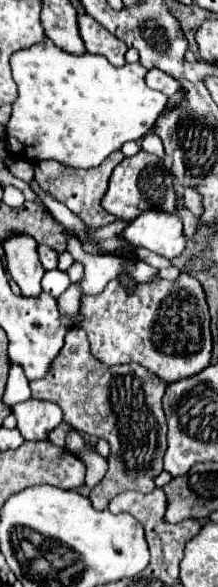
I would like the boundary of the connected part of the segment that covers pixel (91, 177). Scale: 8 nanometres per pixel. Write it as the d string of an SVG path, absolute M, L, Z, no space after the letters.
M116 151L112 153L102 165L94 167L94 169L66 169L62 167L58 161L40 161L36 163L36 175L34 179L40 183L40 187L44 191L48 191L56 201L64 203L74 215L78 215L88 227L104 227L104 225L110 225L114 223L116 219L106 213L100 205L100 199L104 197L106 189L108 189L108 179L110 179L110 173L112 169L124 159L122 151Z

